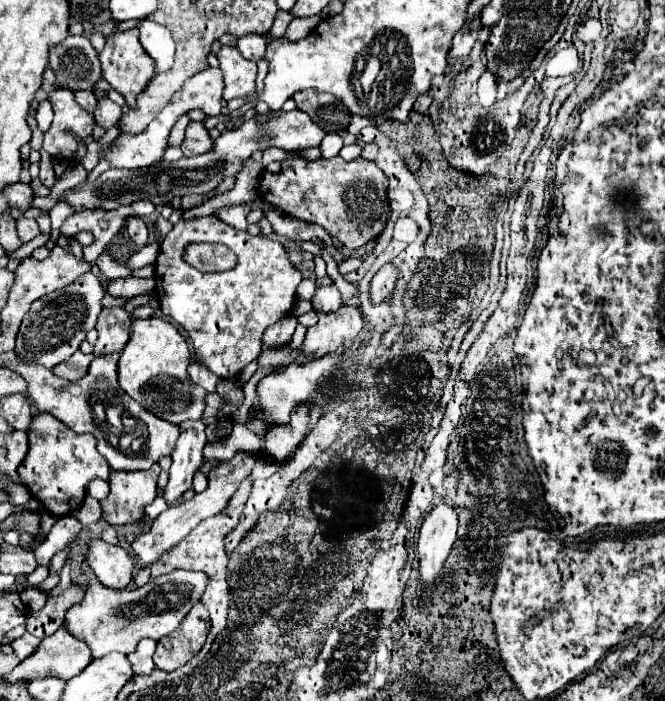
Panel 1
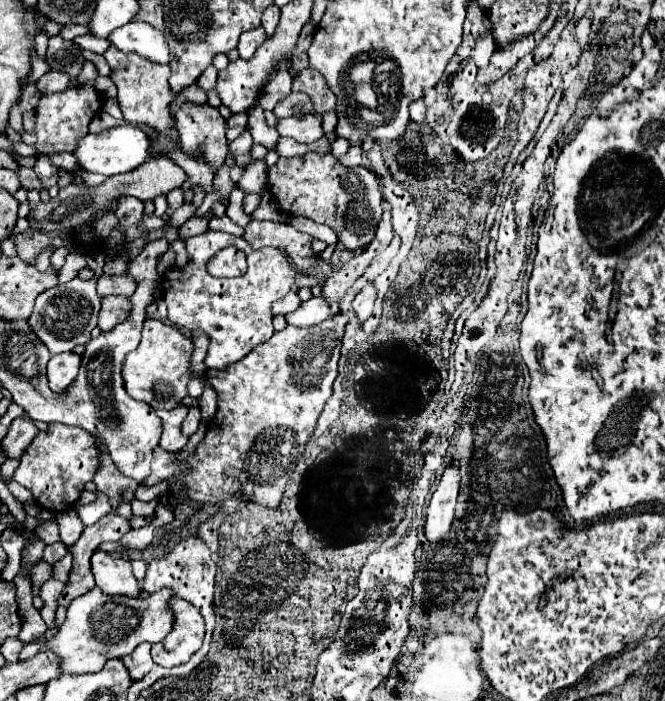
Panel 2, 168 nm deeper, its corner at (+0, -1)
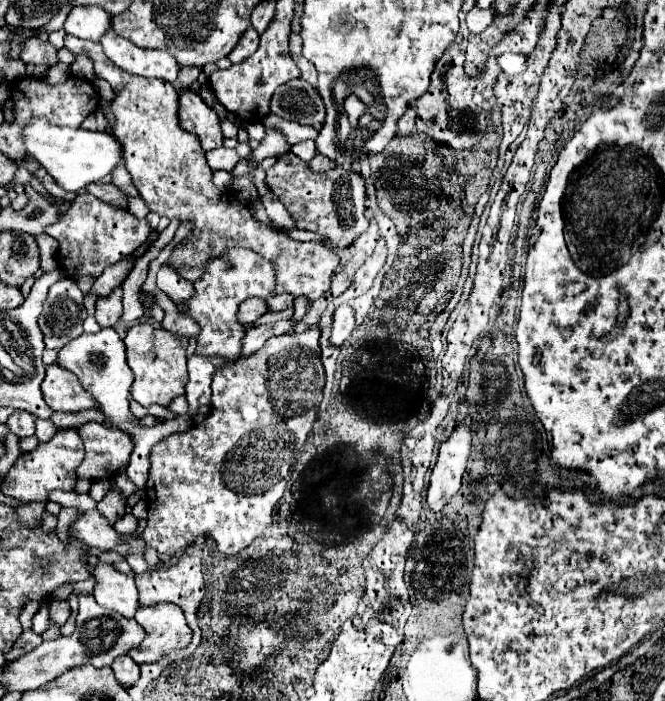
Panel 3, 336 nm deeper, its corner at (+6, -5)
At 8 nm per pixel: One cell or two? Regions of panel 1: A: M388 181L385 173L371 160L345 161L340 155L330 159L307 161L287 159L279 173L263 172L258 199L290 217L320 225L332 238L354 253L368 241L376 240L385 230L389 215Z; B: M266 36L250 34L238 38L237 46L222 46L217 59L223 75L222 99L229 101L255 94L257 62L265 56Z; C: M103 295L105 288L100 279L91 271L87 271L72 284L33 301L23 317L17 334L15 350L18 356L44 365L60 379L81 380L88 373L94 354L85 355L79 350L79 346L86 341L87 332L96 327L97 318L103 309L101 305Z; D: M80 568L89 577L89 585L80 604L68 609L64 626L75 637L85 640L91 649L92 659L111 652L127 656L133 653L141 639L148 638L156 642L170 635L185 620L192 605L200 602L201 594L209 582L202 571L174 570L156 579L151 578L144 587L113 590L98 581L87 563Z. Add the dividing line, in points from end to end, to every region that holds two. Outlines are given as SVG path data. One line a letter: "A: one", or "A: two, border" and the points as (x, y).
A: one
B: two, border (236, 46), (243, 56), (256, 62)
C: two, border (78, 350), (67, 360), (63, 360), (51, 369)
D: one

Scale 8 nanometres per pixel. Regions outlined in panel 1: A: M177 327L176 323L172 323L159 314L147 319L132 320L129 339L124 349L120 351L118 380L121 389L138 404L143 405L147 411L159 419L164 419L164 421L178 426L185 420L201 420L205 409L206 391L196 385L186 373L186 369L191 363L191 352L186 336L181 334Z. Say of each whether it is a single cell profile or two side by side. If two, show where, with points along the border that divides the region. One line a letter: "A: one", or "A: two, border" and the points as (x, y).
A: one

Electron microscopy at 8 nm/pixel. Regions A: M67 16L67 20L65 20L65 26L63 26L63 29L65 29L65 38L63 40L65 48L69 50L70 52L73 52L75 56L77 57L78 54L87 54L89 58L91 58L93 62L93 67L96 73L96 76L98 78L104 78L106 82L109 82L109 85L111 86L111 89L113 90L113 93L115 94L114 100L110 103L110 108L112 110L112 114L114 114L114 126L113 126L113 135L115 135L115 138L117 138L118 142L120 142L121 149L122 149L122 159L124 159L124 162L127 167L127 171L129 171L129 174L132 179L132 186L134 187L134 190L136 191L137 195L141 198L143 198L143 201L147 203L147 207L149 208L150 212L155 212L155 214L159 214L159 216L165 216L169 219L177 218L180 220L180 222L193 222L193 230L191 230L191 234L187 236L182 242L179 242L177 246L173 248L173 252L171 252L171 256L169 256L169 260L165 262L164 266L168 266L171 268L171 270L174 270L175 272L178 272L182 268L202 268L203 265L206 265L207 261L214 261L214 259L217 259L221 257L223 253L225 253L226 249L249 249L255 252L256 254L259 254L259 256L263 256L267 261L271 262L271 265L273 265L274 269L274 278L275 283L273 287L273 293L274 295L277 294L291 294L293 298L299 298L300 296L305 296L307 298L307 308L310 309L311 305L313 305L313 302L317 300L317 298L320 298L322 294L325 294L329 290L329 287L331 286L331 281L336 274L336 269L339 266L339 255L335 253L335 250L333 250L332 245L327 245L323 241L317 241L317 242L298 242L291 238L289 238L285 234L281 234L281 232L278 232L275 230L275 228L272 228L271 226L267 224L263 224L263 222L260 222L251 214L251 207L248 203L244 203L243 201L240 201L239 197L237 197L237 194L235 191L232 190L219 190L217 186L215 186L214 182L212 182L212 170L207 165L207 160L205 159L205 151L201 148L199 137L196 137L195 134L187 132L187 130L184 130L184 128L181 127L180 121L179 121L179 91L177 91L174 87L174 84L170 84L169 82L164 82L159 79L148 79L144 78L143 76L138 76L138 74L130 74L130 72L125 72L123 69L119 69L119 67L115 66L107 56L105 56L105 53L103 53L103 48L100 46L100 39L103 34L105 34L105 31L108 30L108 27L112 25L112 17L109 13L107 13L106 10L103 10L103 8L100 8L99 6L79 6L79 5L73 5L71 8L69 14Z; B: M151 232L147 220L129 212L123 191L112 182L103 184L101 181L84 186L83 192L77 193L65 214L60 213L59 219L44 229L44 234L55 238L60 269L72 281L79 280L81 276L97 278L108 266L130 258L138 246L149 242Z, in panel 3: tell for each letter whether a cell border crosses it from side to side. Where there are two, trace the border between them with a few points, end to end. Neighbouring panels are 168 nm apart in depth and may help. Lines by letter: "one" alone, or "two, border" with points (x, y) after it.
A: two, border (66, 34), (71, 33), (77, 37), (99, 43)
B: two, border (83, 192), (91, 193), (104, 201), (112, 202), (126, 209)

